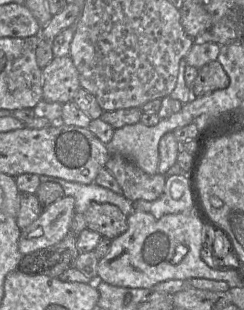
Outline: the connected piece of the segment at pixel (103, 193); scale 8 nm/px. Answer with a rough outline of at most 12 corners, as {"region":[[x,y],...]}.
{"region":[[48,175],[75,199],[76,213],[92,203],[114,204],[126,216],[135,212],[131,200],[95,182],[82,184]]}

